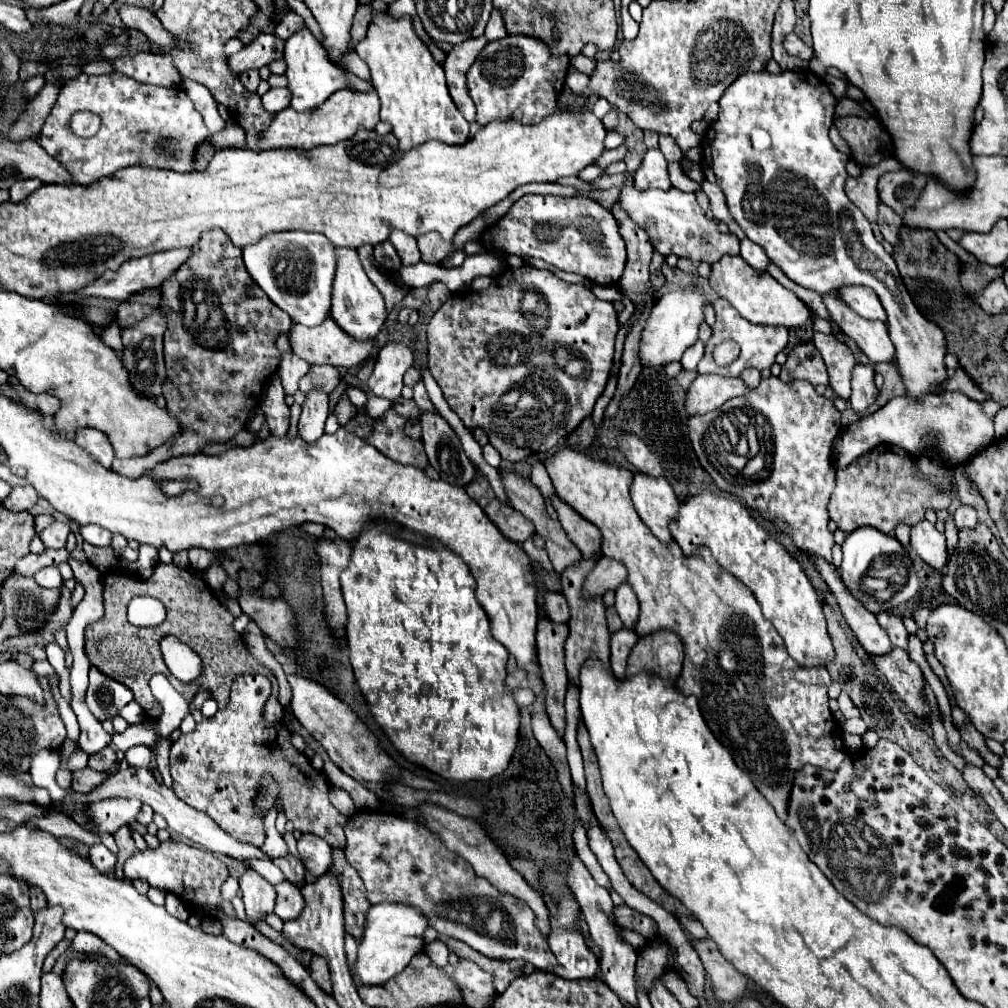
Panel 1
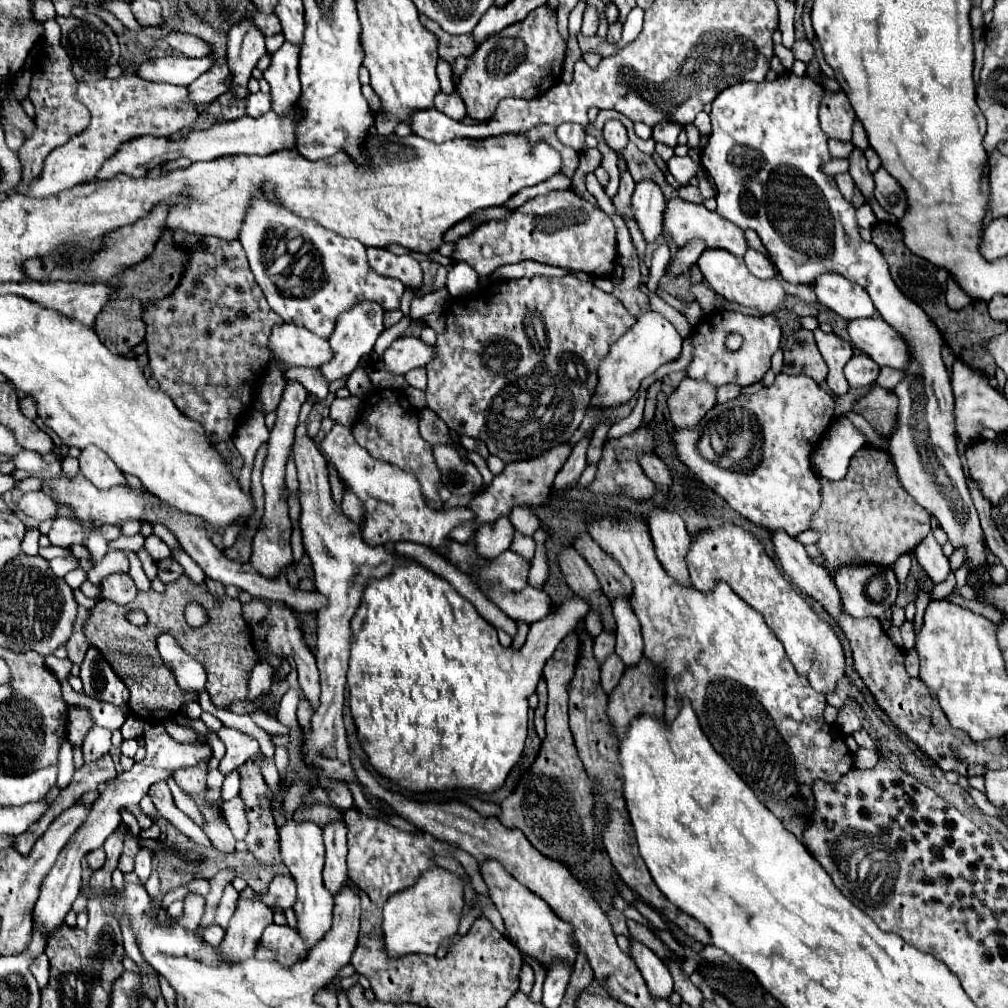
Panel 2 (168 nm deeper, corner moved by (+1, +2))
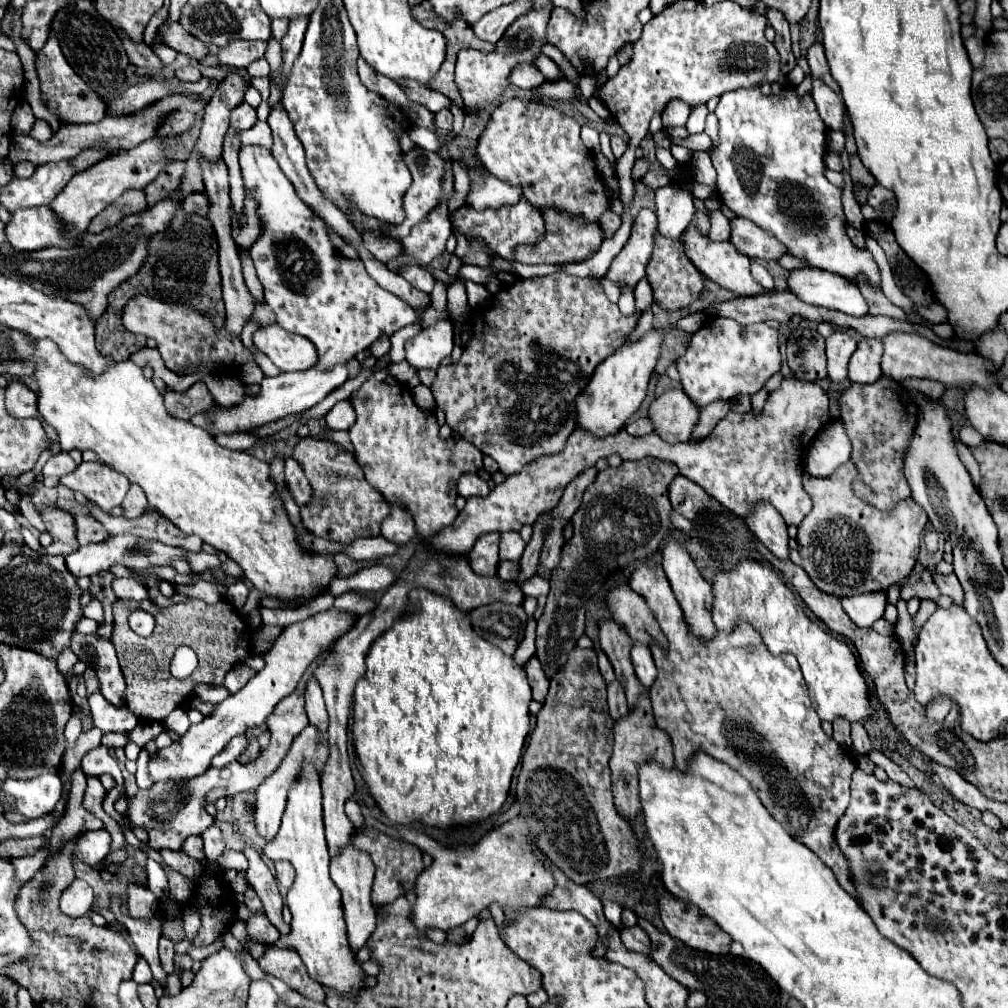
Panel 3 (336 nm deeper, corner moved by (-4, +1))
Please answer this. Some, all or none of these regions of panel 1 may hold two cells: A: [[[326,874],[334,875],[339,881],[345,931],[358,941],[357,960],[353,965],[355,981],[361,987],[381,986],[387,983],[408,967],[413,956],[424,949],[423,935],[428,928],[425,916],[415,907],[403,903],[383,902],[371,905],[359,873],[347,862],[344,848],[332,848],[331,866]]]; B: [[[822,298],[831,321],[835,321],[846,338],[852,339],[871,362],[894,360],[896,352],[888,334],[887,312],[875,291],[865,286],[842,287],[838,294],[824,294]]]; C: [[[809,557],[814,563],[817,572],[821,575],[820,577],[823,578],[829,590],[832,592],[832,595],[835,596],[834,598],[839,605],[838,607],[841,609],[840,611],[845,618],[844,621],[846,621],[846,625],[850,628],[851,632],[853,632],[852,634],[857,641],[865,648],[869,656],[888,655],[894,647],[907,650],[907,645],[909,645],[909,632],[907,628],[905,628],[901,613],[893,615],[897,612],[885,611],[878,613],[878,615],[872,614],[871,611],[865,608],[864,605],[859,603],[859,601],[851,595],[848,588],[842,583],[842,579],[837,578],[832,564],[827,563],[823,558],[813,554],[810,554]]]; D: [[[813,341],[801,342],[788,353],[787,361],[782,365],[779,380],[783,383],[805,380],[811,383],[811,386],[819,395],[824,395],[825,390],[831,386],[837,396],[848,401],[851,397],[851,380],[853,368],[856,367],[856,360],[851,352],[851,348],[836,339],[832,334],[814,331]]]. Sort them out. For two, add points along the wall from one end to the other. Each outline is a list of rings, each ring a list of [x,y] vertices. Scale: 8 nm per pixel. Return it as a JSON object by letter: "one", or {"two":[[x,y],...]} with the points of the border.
{"A":{"two":[[371,905],[367,909],[359,940]]},"B":{"two":[[838,294],[856,313],[865,318],[877,319],[885,323]]},"C":{"two":[[877,615],[879,623],[886,630],[890,642],[894,646]]},"D":{"two":[[813,341],[824,362],[830,385]]}}

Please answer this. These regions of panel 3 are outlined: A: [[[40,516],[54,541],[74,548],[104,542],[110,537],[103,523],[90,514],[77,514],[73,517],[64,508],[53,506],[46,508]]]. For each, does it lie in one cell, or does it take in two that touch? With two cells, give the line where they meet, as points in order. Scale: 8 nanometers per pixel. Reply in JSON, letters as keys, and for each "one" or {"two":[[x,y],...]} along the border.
{"A":{"two":[[74,517],[73,535],[78,546]]}}

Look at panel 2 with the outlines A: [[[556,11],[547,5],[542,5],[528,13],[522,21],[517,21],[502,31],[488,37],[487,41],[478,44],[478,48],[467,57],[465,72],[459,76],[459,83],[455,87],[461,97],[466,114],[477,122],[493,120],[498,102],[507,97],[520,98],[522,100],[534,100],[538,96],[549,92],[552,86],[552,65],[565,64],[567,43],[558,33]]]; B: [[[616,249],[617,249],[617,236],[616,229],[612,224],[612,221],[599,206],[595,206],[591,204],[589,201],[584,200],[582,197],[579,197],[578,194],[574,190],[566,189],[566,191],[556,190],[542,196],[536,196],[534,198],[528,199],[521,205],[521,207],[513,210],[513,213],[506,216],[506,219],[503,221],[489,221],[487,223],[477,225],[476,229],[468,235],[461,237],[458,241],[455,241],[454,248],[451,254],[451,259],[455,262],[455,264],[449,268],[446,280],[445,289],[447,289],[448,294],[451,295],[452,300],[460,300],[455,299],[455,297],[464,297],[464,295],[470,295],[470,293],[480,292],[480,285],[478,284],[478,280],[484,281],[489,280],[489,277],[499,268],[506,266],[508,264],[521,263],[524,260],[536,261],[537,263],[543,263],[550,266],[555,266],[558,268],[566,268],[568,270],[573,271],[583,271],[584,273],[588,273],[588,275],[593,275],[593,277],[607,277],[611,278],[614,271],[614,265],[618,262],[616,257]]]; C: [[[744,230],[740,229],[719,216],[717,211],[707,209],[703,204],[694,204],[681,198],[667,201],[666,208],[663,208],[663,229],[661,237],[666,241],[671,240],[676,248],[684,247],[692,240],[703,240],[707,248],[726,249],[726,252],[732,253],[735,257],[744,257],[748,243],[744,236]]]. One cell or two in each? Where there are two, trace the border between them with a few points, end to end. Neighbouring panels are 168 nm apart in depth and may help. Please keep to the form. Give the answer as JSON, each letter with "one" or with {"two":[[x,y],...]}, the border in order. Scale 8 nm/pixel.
{"A":"one","B":{"two":[[455,262],[464,261],[469,264],[479,278]]},"C":"one"}

